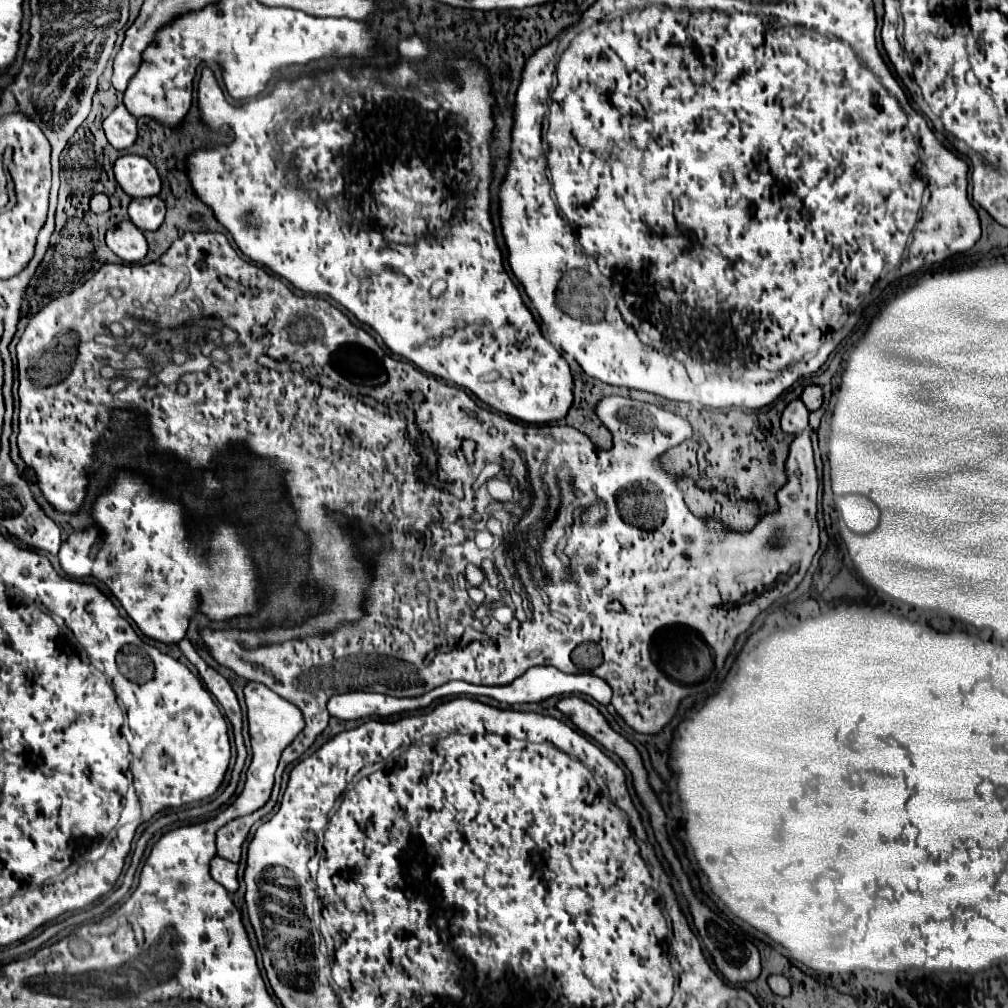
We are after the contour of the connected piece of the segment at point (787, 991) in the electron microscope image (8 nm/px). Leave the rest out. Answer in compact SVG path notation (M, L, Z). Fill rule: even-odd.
M771 975L769 977L769 987L779 997L789 997L791 995L791 985L783 975Z

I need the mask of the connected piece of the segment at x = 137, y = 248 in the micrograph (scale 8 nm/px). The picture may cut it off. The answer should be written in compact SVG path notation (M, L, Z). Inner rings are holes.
M121 221L109 229L105 241L107 247L127 263L137 263L147 255L147 241L131 221Z

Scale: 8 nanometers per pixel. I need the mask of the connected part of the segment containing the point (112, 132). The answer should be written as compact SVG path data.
M117 105L115 111L103 121L103 129L107 135L107 141L115 149L127 149L137 139L137 119L127 113L125 105Z

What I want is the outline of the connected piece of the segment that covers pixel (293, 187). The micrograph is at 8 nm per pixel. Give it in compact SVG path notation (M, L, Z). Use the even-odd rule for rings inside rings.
M413 37L413 39L407 39L407 41L401 41L401 43L399 43L399 53L401 53L401 65L399 65L399 67L397 67L397 69L395 69L395 71L385 71L385 75L383 75L383 73L375 73L375 71L371 71L371 67L363 67L363 69L335 69L335 71L333 71L333 73L329 73L329 75L321 75L321 77L319 77L319 79L309 79L309 77L305 77L305 79L307 79L307 95L305 95L305 103L303 103L303 105L299 105L299 107L297 107L297 111L287 111L287 97L291 97L291 89L295 89L295 83L279 83L279 85L277 85L277 89L275 89L275 91L273 91L273 93L271 93L271 95L267 95L267 97L257 97L257 99L253 99L253 101L249 101L249 103L247 103L247 105L243 105L243 107L231 107L231 105L229 105L229 103L227 103L227 101L225 101L225 95L223 95L223 91L221 91L221 87L219 87L219 85L217 85L217 81L215 81L215 77L213 77L213 71L211 71L211 69L203 69L203 75L201 75L201 81L199 81L199 109L201 109L201 115L203 115L203 119L205 119L205 123L207 123L207 125L209 125L209 127L211 127L211 129L217 129L217 131L219 131L219 129L223 129L223 131L225 131L225 125L231 125L231 129L233 129L233 137L235 137L235 139L233 139L233 141L231 141L231 143L229 143L229 145L227 145L227 147L225 147L225 145L221 145L221 147L213 147L213 149L201 149L201 151L197 151L197 153L193 153L193 155L189 155L189 159L187 159L187 169L189 169L189 179L191 179L191 185L193 185L193 189L195 189L195 193L197 193L197 197L199 197L199 199L201 199L201 201L203 201L203 203L205 203L205 205L209 205L209 207L211 207L211 209L213 209L213 213L215 213L215 217L217 217L217 219L219 219L219 221L221 221L221 223L223 223L223 225L225 225L225 227L227 227L227 229L229 229L229 231L231 231L231 235L233 235L233 239L235 239L235 243L237 243L237 247L239 247L239 249L241 249L241 251L243 251L243 253L245 253L245 255L247 255L247 257L251 257L251 261L255 261L255 263L259 263L259 265L265 265L265 267L269 267L269 269L271 269L271 271L273 271L273 273L275 273L275 275L279 275L279 277L283 277L283 279L287 279L287 281L289 281L289 283L293 283L293 285L295 285L295 287L297 287L297 289L301 289L301 291L305 291L305 293L311 293L311 295L321 295L321 293L325 293L325 295L329 295L329 297L333 297L333 299L335 299L335 301L337 301L337 303L341 303L341 305L343 305L343 307L345 307L345 309L349 309L349 311L351 311L351 313L353 313L353 315L355 315L355 317L357 317L357 319L359 319L359 321L361 321L361 323L367 323L367 325L371 325L371 327L373 327L373 329L375 329L375 331L377 331L377 333L379 333L379 335L381 335L381 339L383 339L383 343L385 343L385 345L387 345L387 347L389 347L389 349L391 349L391 351L393 351L393 353L395 353L395 355L399 355L399 357L403 357L403 359L409 359L409 361L413 361L413 363L415 363L415 365L417 365L417 367L419 367L419 369L423 369L423 371L425 371L425 373L431 373L431 375L435 375L435 377L441 377L441 379L445 379L445 381L451 381L451 383L455 383L455 385L459 385L459 387L465 387L465 389L469 389L469 391L471 391L471 393L475 393L475 395L477 395L477 397L479 397L479 399L481 399L481 401L483 401L483 403L487 403L487 405L489 405L489 407L495 407L495 409L497 409L497 411L501 411L501 413L505 413L505 415L509 415L509 417L513 417L513 419L519 419L519 421L525 421L525 423L549 423L549 421L559 421L559 419L563 419L563 417L565 417L565 415L567 415L567 411L569 411L569 407L571 407L571 403L573 403L573 377L571 377L571 371L569 371L569 365L567 365L567 361L565 361L565 359L563 359L563 357L561 357L561 355L559 355L559 351L557 351L557 349L555 349L555 347L553 347L553 345L551 345L551 343L549 343L549 341L547 341L547 339L545 339L545 337L543 337L543 335L541 335L541 329L539 329L539 323L537 323L537 321L535 321L535 319L533 319L533 315L531 315L531 313L529 313L529 309L527 309L527 307L525 307L525 303L523 303L523 299L521 299L521 293L519 293L519 291L517 291L517 287L515 287L515 283L513 283L513 281L512 281L512 280L511 280L511 279L510 279L510 277L509 277L509 276L508 276L508 275L507 275L507 273L506 273L506 272L505 272L505 270L504 270L504 266L503 266L503 253L502 253L502 252L501 252L501 251L499 251L499 247L497 247L497 243L495 243L495 235L493 235L493 223L491 223L491 215L489 215L489 214L490 214L490 207L491 207L491 186L492 186L492 181L493 181L493 157L492 157L492 155L491 155L491 151L489 151L489 143L491 143L491 139L493 139L493 137L491 137L491 131L493 131L493 119L491 119L491 109L493 109L493 97L491 97L491 89L489 89L489 73L487 73L487 69L485 69L485 67L483 67L483 65L479 65L479 63L475 63L475 61L467 61L467 59L451 59L451 61L449 61L449 65L451 65L451 67L453 67L453 69L455 69L455 79L451 79L451 81L441 81L441 83L425 83L425 77L421 77L421 75L417 75L417 73L415 73L415 71L413 71L413 69L411 69L411 67L409 67L409 65L407 65L407 61L411 61L411 59L417 59L417 57L423 57L423 55L427 55L427 41L423 41L423 39L419 39L419 37ZM277 139L279 139L279 145L281 145L281 147L283 147L283 151L285 151L285 163L287 163L287 161L289 161L289 159L293 159L293 165L291 165L291 167L289 167L289 165L287 165L287 167L281 167L281 165L283 165L283 163L279 163L279 161L277 161L277 159L279 159L279 151L277 151L277 145L275 145L275 143L277 143ZM339 201L341 201L341 205L343 205L343 213L347 213L347 217L351 217L351 221L345 221L345 219L343 219L343 217L341 217L341 213L339 213L339 211L341 211L341 205L339 205ZM447 225L449 225L449 229L447 229L447 233L445 233L445 235L443 235L443 237L441 237L441 239L433 239L433 237L431 237L431 235L425 235L425 237L423 237L423 233L429 233L429 231L431 231L431 233L435 233L435 231L437 231L437 229L445 229L445 227L447 227ZM415 237L421 237L421 239L419 239L419 241L425 241L425 243L423 243L423 249L421 249L421 243L419 243L419 241L417 241L417 243L415 243L415 245L411 245L411 241L415 241ZM440 279L445 279L445 281L447 281L447 283L445 283L445 291L443 291L443 293L439 293L439 295L437 295L437 297L433 297L433 295L431 295L431 287L433 287L433 285L435 285L435 283L437 283L437 281L439 281L439 280L440 280Z

